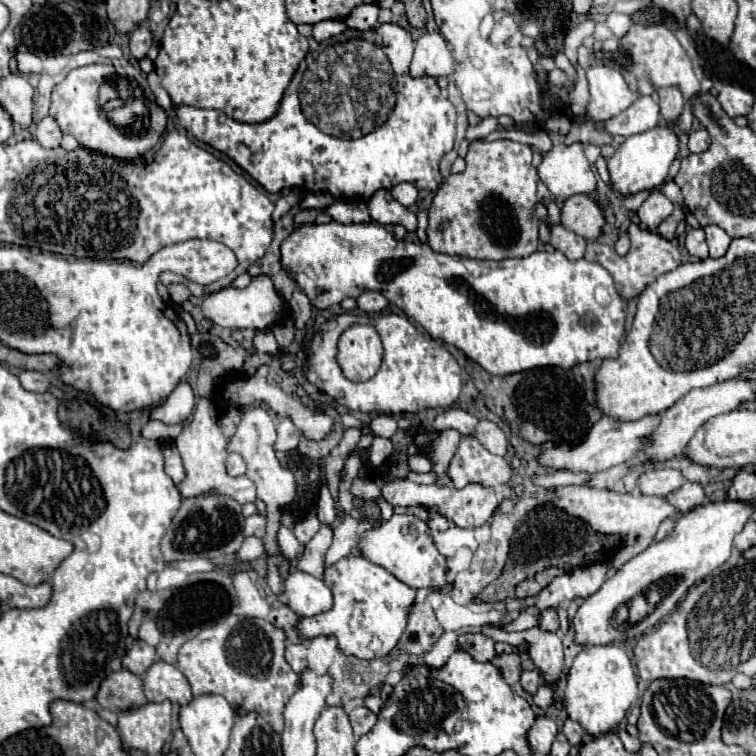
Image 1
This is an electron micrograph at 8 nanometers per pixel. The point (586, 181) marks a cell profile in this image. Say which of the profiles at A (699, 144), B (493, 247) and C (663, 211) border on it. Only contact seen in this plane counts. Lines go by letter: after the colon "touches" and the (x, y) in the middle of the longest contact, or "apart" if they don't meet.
A: apart
B: touches (537, 174)
C: apart

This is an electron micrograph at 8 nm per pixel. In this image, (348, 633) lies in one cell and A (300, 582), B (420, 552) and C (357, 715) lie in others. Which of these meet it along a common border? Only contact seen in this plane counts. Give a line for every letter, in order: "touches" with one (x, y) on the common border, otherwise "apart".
A: touches (327, 609)
B: touches (386, 569)
C: apart

